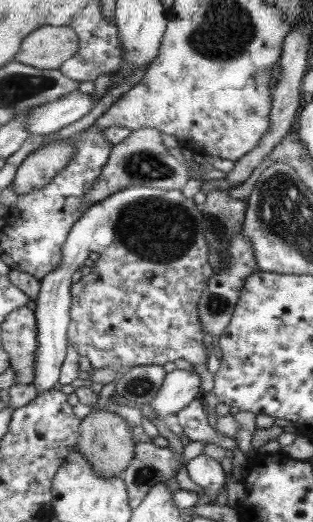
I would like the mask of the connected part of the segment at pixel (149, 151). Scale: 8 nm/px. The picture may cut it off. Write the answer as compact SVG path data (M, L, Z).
M158 128L135 129L121 142L113 145L109 161L102 167L102 173L86 193L84 211L90 205L101 201L109 194L122 190L125 186L149 186L164 190L181 190L185 181L187 181L185 167L167 155L165 147L161 145Z

